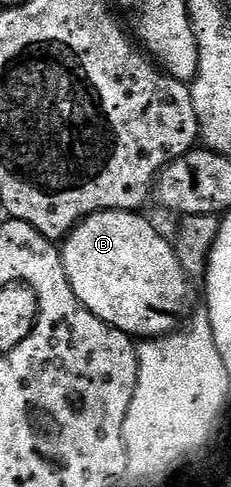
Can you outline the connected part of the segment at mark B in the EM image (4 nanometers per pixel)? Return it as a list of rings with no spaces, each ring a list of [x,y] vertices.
[[[140,211],[96,212],[94,216],[88,216],[73,227],[60,245],[61,261],[67,270],[67,282],[71,282],[71,290],[75,290],[75,298],[79,298],[91,314],[134,338],[169,336],[178,331],[186,319],[190,277],[181,265],[176,247],[170,241],[168,244],[160,230],[141,215],[145,214]]]

